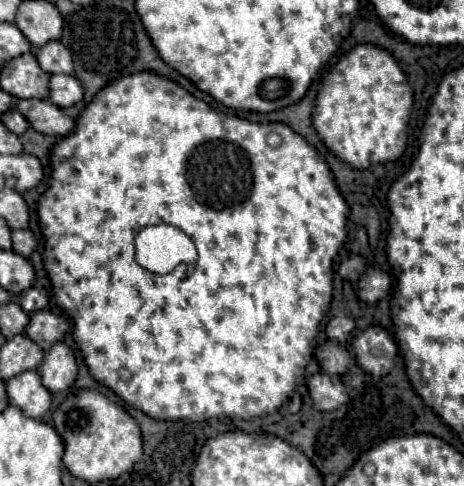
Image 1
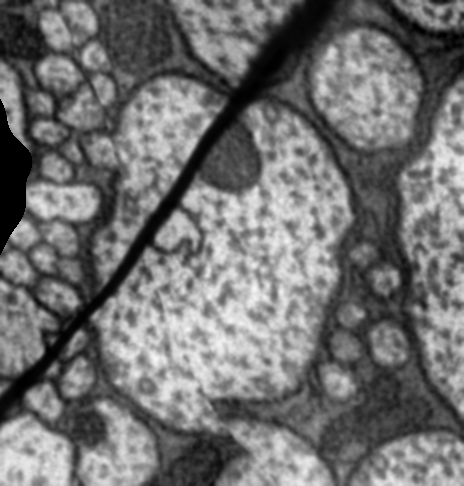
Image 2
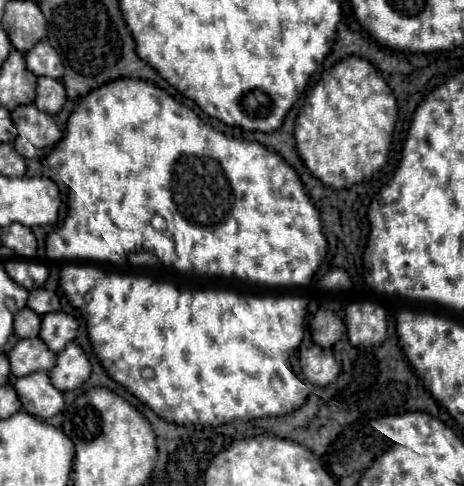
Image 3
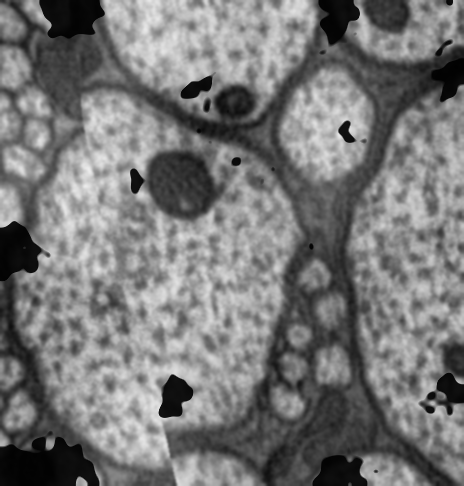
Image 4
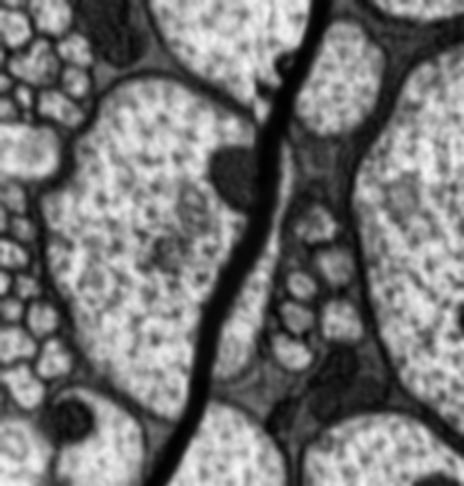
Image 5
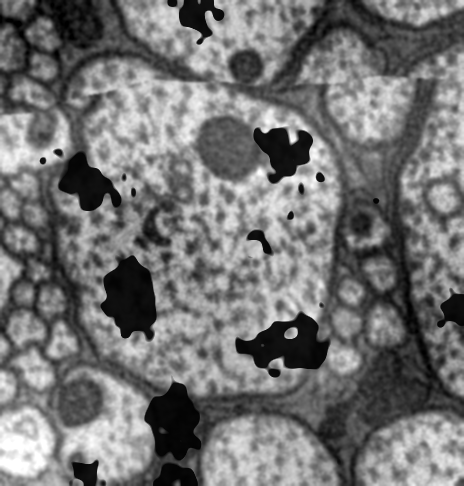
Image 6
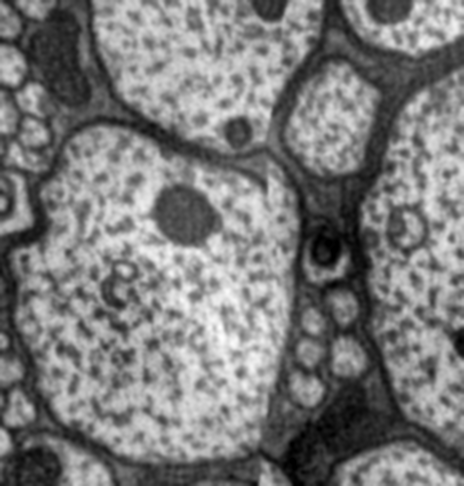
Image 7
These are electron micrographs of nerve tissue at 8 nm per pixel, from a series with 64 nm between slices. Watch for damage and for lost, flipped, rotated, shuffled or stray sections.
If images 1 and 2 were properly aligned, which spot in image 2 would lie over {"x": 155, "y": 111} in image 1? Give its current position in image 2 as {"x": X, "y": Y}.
{"x": 193, "y": 111}

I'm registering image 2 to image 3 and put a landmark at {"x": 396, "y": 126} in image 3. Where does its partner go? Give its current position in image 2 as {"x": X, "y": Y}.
{"x": 424, "y": 106}

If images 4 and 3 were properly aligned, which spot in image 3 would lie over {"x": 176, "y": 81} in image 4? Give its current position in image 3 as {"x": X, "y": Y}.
{"x": 196, "y": 79}

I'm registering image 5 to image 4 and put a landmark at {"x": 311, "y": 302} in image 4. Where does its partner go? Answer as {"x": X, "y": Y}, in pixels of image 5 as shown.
{"x": 313, "y": 251}

